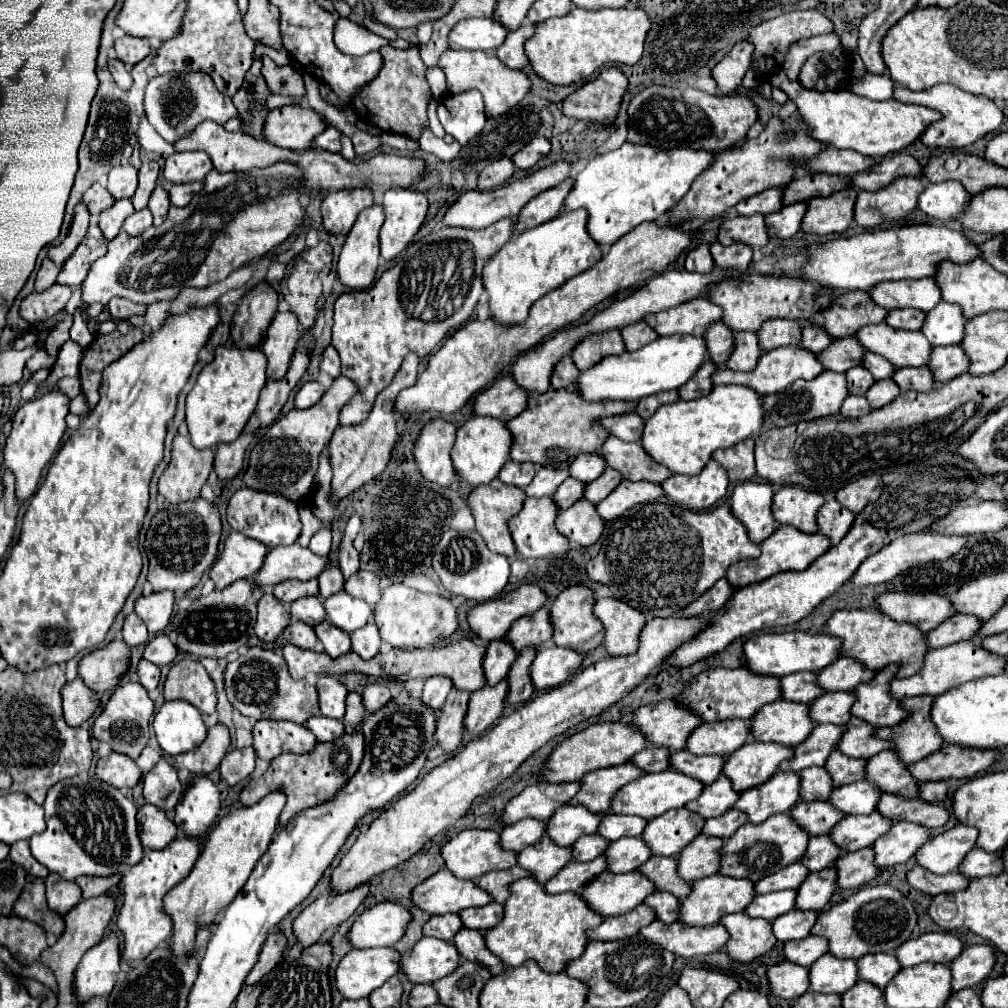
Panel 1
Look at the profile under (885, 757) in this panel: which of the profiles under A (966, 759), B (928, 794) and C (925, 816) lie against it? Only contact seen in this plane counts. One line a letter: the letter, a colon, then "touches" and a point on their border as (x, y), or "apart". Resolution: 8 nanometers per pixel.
A: touches (911, 775)
B: touches (916, 790)
C: touches (899, 795)

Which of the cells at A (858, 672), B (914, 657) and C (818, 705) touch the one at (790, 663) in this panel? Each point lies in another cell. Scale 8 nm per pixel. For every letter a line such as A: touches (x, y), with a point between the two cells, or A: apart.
A: touches (828, 664)
B: touches (835, 638)
C: apart

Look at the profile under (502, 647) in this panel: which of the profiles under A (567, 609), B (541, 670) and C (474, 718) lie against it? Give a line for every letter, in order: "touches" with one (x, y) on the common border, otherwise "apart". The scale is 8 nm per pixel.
A: apart
B: apart
C: touches (496, 683)

